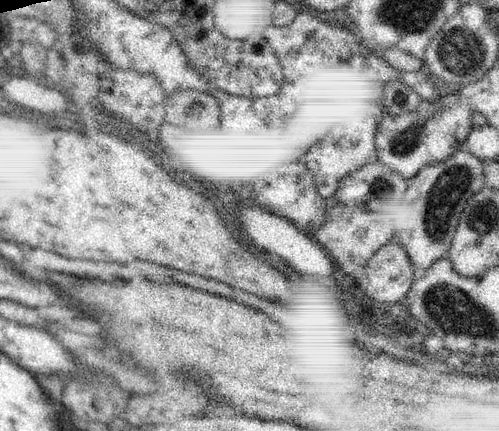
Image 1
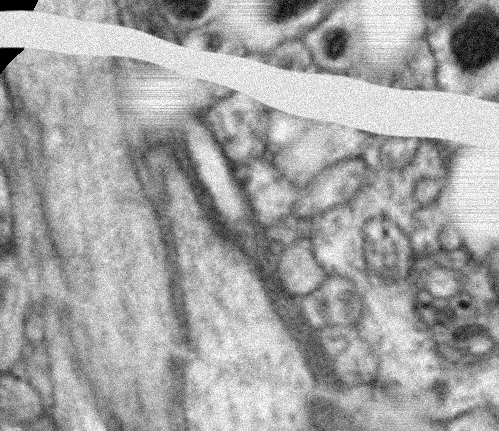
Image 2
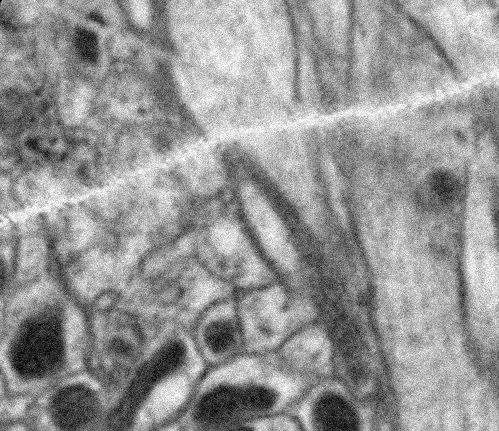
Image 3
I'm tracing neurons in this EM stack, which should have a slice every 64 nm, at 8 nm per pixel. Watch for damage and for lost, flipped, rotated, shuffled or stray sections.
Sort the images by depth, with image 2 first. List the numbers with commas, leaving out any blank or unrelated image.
2, 1, 3

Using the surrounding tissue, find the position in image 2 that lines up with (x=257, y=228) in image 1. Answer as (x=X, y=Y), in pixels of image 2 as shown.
(x=235, y=222)

